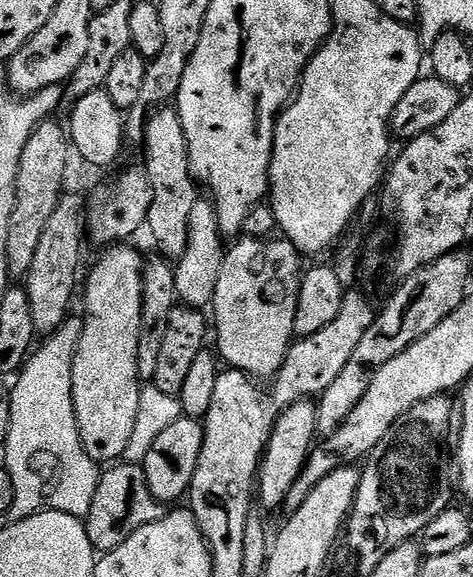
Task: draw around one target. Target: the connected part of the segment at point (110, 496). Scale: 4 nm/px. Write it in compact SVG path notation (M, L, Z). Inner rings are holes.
M121 461L106 469L100 474L93 502L84 518L88 539L99 553L106 553L121 546L139 527L157 522L165 517L167 512L166 506L151 495L142 464Z

